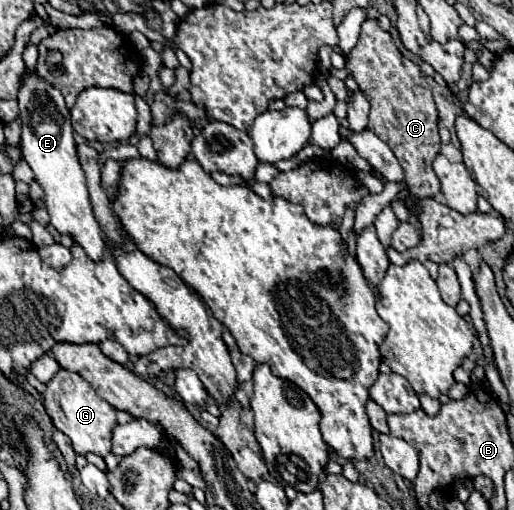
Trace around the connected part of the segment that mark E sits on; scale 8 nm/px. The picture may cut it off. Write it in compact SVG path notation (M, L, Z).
M25 69L25 73L21 75L17 103L23 127L21 151L25 161L33 169L37 183L45 191L45 209L51 217L51 225L59 233L71 235L71 239L79 243L93 261L99 261L103 257L105 239L89 203L85 173L77 159L77 143L73 137L71 115L65 107L61 91L39 77L35 69Z

